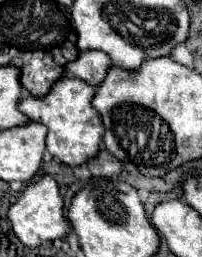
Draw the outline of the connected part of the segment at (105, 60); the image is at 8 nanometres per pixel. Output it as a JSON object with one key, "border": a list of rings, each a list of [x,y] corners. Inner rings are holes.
{"border":[[[82,50],[74,62],[68,62],[68,66],[64,66],[64,72],[68,76],[76,76],[76,78],[86,80],[88,84],[96,86],[96,84],[100,84],[100,80],[104,80],[110,64],[112,64],[112,60],[104,52]]]}

